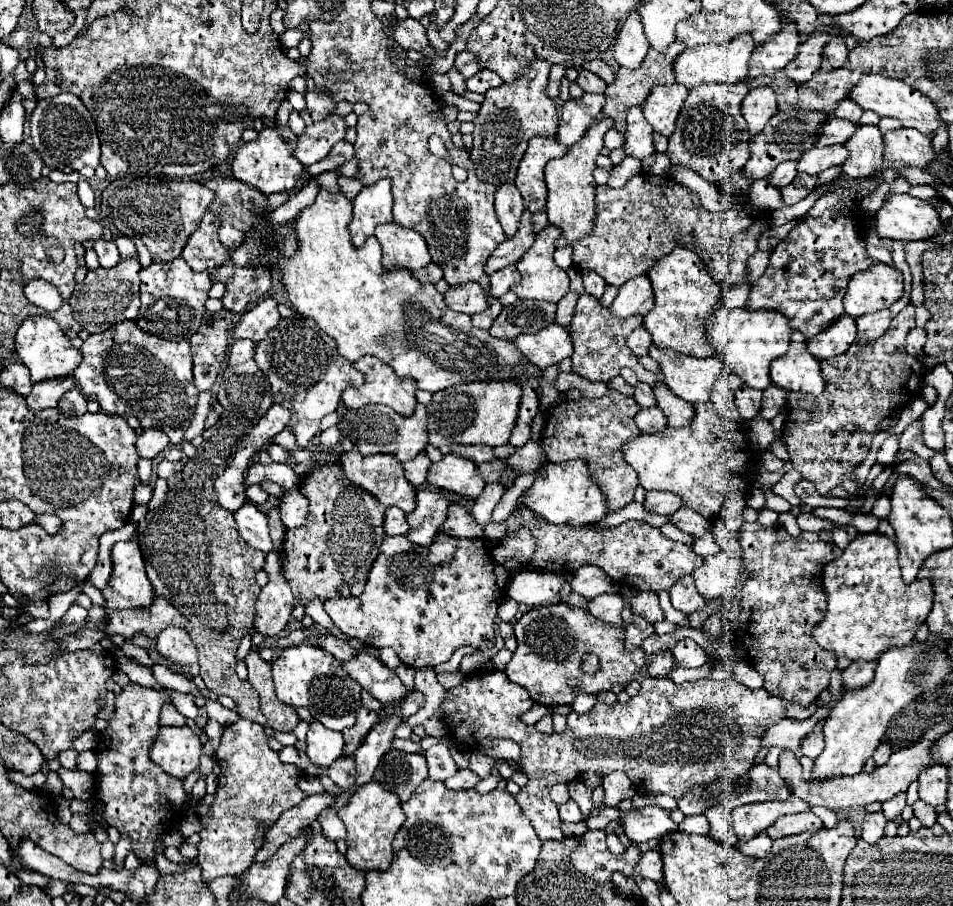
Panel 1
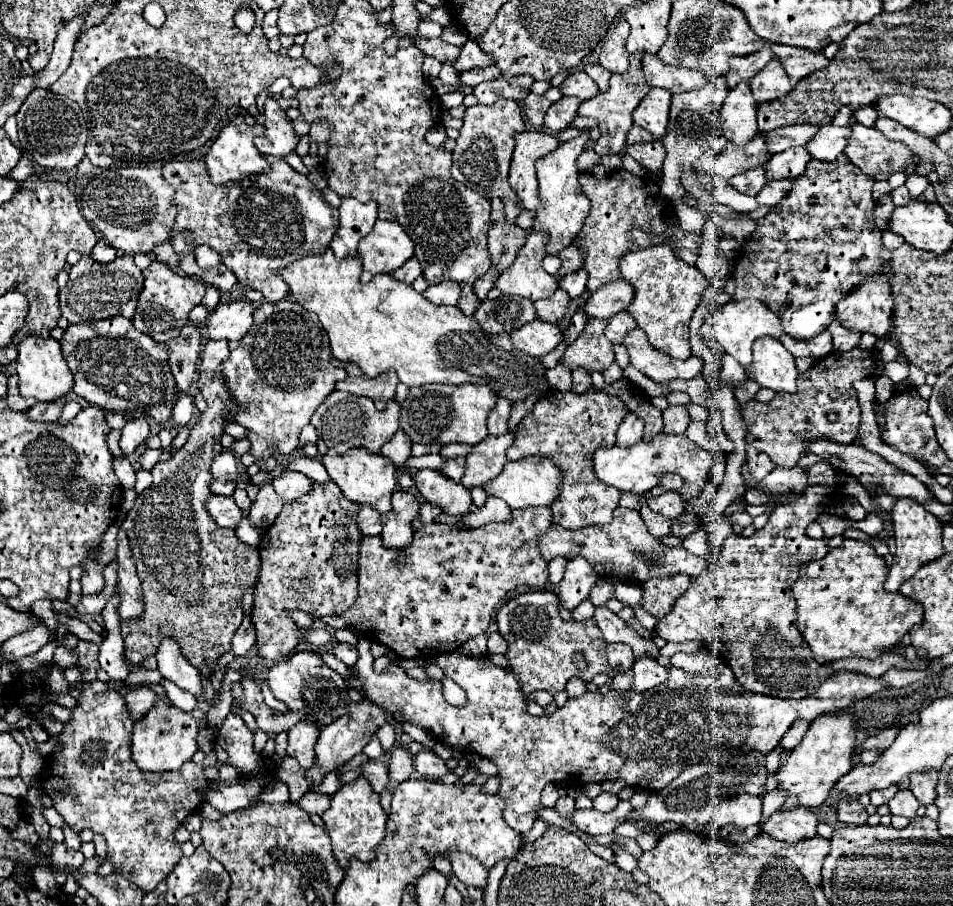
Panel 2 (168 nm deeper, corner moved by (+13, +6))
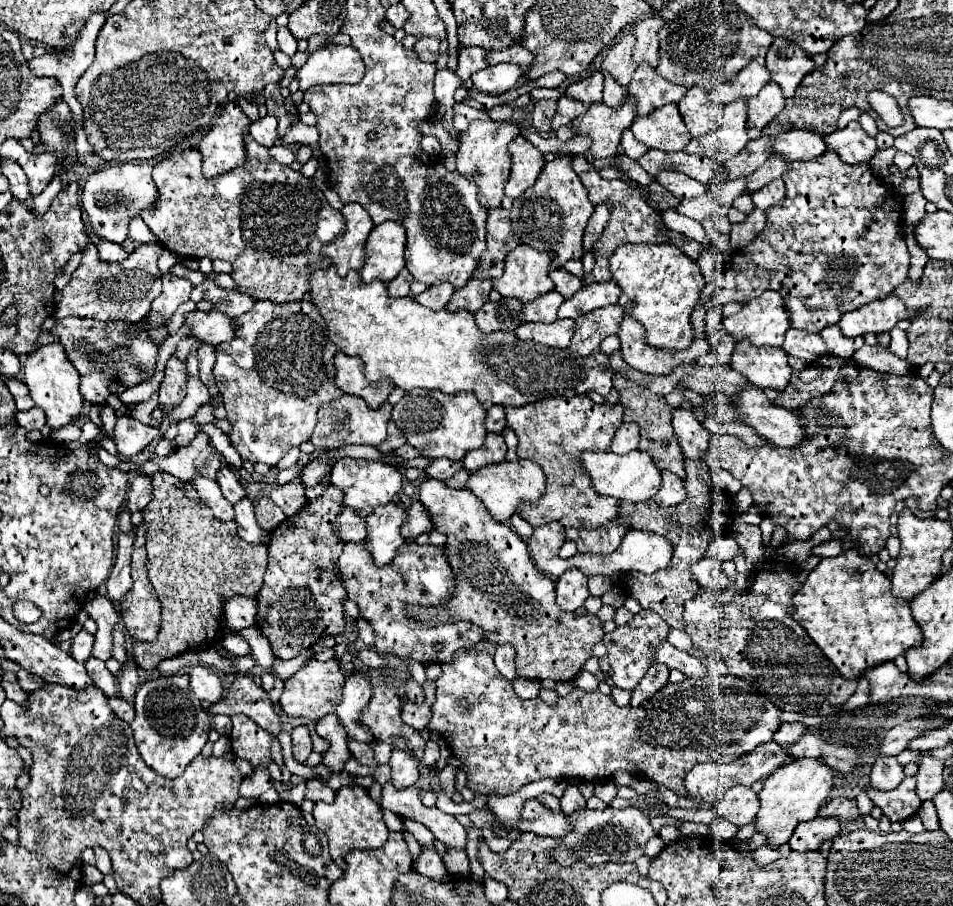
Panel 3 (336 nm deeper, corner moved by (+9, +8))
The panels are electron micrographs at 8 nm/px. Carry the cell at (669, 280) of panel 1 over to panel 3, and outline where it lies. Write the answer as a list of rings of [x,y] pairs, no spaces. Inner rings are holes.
[[[623,244],[611,256],[609,270],[621,288],[619,306],[645,328],[647,344],[665,350],[683,350],[693,342],[691,310],[705,286],[697,262],[673,244]]]

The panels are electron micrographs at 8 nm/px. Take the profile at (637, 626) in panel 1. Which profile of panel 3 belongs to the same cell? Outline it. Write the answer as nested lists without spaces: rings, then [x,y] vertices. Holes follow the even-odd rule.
[[[641,610],[625,626],[617,626],[617,630],[605,634],[603,644],[607,648],[607,660],[609,660],[609,678],[617,688],[623,690],[633,690],[649,666],[655,662],[653,650],[657,650],[657,642],[663,642],[669,634],[669,626],[655,612],[650,610]]]

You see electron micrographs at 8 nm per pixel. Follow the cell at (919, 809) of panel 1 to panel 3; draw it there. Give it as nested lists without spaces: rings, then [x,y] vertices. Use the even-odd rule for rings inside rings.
[[[905,776],[903,782],[889,792],[873,790],[873,786],[867,784],[867,796],[875,806],[879,806],[883,810],[883,814],[891,822],[905,822],[921,806],[921,800],[915,794],[915,778],[913,776]]]

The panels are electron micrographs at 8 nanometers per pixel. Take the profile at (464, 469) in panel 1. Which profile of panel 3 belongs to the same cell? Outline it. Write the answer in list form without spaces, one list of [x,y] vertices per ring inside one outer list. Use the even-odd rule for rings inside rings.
[[[423,480],[419,488],[419,500],[427,508],[433,528],[437,532],[443,532],[447,536],[445,542],[445,556],[447,562],[457,578],[457,590],[453,590],[449,602],[445,606],[405,606],[407,614],[425,624],[437,624],[437,622],[453,622],[453,620],[467,620],[483,630],[483,638],[493,642],[493,644],[511,644],[517,652],[515,664],[517,664],[517,674],[523,678],[531,680],[545,680],[551,678],[555,682],[565,682],[573,680],[585,660],[593,656],[593,646],[603,640],[603,628],[601,620],[591,614],[575,616],[571,612],[563,612],[557,608],[555,602],[555,582],[547,576],[543,576],[531,562],[527,544],[521,536],[517,536],[507,524],[497,524],[483,502],[471,494],[469,490],[453,490],[447,488],[439,480]]]

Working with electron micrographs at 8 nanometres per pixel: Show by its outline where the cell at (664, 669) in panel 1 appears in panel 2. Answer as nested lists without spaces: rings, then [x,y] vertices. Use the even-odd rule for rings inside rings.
[[[641,656],[633,664],[633,674],[635,674],[633,690],[645,692],[649,688],[659,686],[667,678],[667,668],[661,666],[657,660],[649,658],[649,656]]]

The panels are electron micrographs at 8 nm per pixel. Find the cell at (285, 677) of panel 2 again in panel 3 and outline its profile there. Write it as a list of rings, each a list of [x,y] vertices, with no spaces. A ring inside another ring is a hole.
[[[311,660],[307,666],[297,670],[289,680],[285,680],[285,690],[281,694],[279,704],[283,706],[283,712],[293,718],[307,718],[309,722],[319,722],[325,714],[335,712],[335,708],[341,702],[341,690],[343,690],[345,676],[339,670],[337,660]]]

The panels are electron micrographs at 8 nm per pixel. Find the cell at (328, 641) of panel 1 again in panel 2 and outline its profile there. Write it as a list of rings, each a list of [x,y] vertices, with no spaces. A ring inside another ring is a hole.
[[[337,642],[337,644],[333,644],[331,652],[333,652],[333,656],[337,656],[337,660],[345,662],[347,666],[353,666],[357,662],[357,648],[351,646],[351,644]]]

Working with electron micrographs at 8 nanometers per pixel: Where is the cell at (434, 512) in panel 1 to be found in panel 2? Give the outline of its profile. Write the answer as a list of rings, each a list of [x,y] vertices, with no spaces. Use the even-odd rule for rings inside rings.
[[[395,490],[391,498],[393,510],[389,514],[383,514],[381,520],[385,524],[381,538],[387,548],[405,548],[411,544],[413,528],[411,522],[419,516],[419,500],[411,492]]]

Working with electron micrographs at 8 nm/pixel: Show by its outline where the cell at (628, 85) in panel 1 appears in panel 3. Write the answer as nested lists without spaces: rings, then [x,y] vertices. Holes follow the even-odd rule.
[[[625,96],[619,110],[607,108],[603,102],[591,104],[585,116],[579,116],[571,128],[577,136],[589,136],[593,140],[591,148],[587,150],[587,160],[601,160],[611,158],[617,154],[621,144],[623,130],[631,128],[635,120],[635,102],[631,96]]]

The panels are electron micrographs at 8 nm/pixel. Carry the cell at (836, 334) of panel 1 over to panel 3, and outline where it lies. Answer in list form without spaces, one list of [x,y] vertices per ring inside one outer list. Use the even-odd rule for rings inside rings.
[[[789,328],[785,334],[785,342],[781,346],[789,356],[797,356],[803,362],[813,362],[825,354],[825,342],[819,334],[809,334],[805,330]]]

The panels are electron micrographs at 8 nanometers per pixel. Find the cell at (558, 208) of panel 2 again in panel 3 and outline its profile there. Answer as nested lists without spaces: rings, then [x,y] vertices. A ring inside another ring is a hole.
[[[561,156],[541,170],[533,188],[525,190],[521,198],[513,200],[511,226],[519,240],[535,250],[553,252],[553,268],[561,268],[569,260],[583,258],[583,230],[593,214],[593,204],[587,198],[587,190],[579,176],[571,168],[571,158]]]

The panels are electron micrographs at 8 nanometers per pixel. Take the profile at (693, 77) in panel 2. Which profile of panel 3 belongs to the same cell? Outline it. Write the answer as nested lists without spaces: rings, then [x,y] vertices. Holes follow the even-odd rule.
[[[641,62],[627,86],[629,96],[635,98],[637,116],[647,116],[655,108],[669,102],[679,102],[685,96],[685,86],[677,86],[661,78],[649,64]]]

